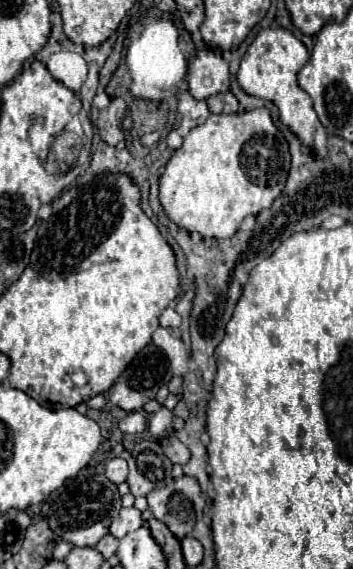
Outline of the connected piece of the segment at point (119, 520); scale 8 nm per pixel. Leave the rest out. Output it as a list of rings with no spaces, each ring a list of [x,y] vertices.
[[[123,508],[123,510],[119,512],[119,516],[111,522],[109,530],[111,530],[111,534],[113,534],[115,538],[121,540],[127,532],[137,530],[137,528],[141,528],[141,526],[143,526],[141,510],[137,510],[137,508]]]

